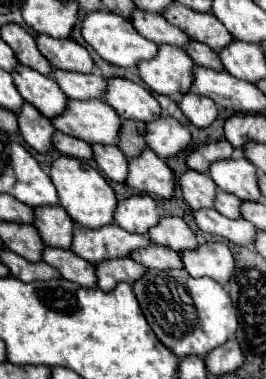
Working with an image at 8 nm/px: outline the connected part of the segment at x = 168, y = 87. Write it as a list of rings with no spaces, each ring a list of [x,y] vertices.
[[[163,44],[157,50],[157,56],[145,62],[139,62],[141,80],[157,94],[165,94],[173,100],[179,100],[191,88],[191,58],[187,52],[177,46]]]

